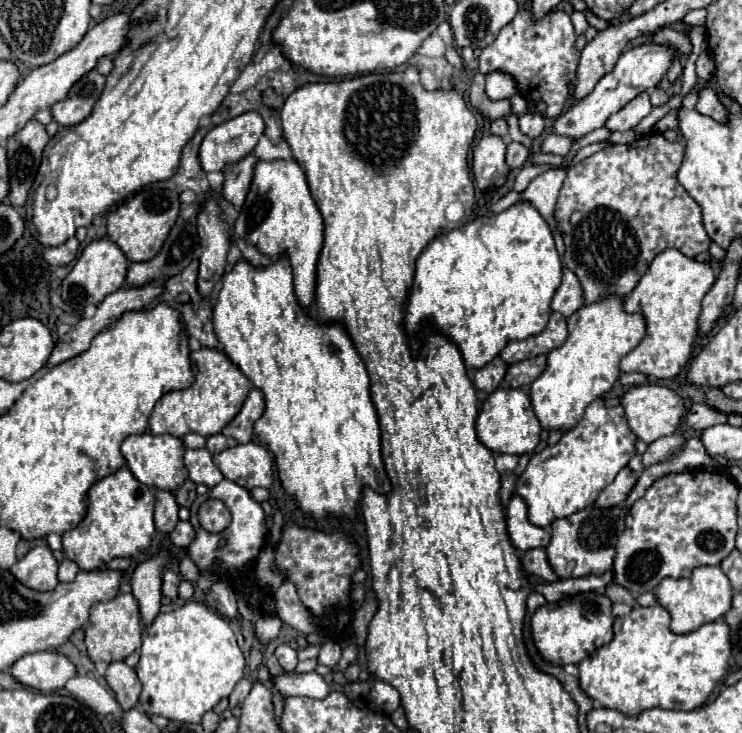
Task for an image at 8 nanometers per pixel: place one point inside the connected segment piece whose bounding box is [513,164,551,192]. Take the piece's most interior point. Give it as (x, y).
(523, 178)

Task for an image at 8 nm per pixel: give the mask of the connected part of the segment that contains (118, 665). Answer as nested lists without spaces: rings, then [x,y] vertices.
[[[112,662],[108,664],[106,668],[106,674],[104,674],[108,686],[114,690],[118,702],[122,704],[122,710],[128,710],[128,708],[134,708],[138,698],[140,698],[140,680],[134,672],[134,668],[130,668],[126,662]]]

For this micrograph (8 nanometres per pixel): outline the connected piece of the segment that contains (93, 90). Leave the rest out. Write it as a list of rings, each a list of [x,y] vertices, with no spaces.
[[[90,70],[84,74],[68,92],[68,98],[62,102],[56,102],[52,106],[52,116],[62,126],[74,126],[80,120],[88,118],[92,112],[94,102],[98,100],[102,88],[104,88],[104,76],[96,70]]]

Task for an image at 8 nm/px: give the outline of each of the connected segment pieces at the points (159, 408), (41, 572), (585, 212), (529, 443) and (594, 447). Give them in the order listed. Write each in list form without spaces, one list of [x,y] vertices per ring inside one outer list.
[[[200,348],[198,352],[192,352],[190,358],[194,364],[196,380],[190,388],[168,392],[156,402],[150,414],[152,434],[172,434],[182,438],[190,432],[196,432],[200,436],[212,436],[222,432],[222,428],[240,412],[250,392],[250,380],[242,374],[242,370],[232,364],[224,352],[212,348]]]
[[[34,546],[22,560],[18,560],[10,572],[20,580],[24,586],[32,590],[52,590],[58,584],[58,562],[52,556],[48,546]]]
[[[654,132],[640,136],[634,144],[614,144],[600,150],[568,170],[554,214],[566,244],[566,256],[562,262],[578,276],[586,304],[608,294],[628,296],[646,274],[652,260],[668,248],[676,248],[690,258],[708,250],[710,238],[702,226],[702,208],[676,180],[682,158],[684,142],[670,142],[660,132]]]
[[[498,388],[492,392],[480,410],[480,416],[476,420],[476,432],[480,442],[490,448],[492,452],[502,452],[502,454],[532,454],[534,448],[540,442],[540,432],[542,426],[532,410],[530,396],[528,392],[520,388]]]
[[[604,398],[590,402],[584,418],[566,430],[556,446],[546,446],[542,452],[532,454],[526,470],[518,476],[516,492],[528,504],[528,520],[546,528],[558,518],[572,516],[572,512],[594,504],[602,488],[606,488],[636,454],[634,442],[636,436],[626,422],[622,406],[606,406]]]

